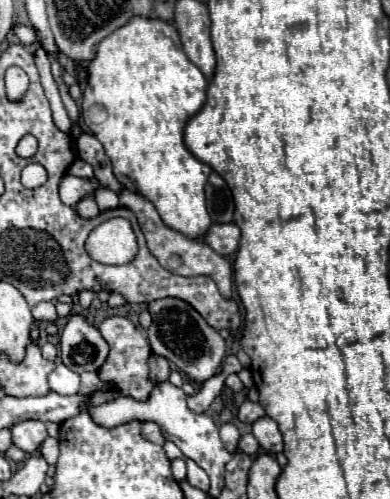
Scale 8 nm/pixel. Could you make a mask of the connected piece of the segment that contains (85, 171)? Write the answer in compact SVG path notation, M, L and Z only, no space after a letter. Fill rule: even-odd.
M76 159L68 171L76 177L92 177L92 167L82 159Z

